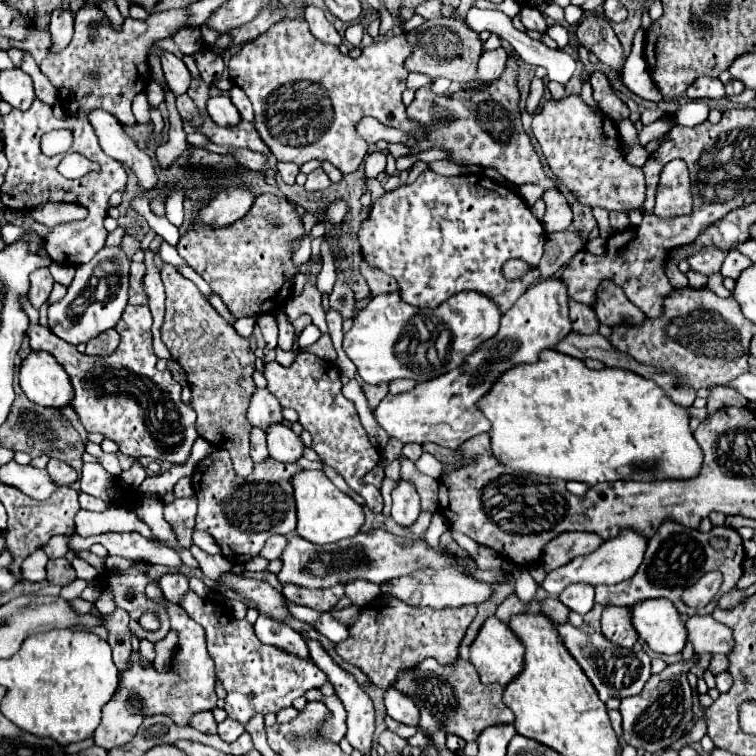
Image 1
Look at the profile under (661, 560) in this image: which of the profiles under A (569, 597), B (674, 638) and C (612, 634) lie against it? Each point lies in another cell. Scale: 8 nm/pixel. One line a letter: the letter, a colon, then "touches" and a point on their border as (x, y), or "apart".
A: touches (594, 595)
B: touches (660, 598)
C: touches (616, 605)

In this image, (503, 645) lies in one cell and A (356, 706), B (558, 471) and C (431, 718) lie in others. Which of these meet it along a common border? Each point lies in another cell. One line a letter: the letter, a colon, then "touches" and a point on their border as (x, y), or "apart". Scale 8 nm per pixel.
A: apart
B: apart
C: touches (480, 678)

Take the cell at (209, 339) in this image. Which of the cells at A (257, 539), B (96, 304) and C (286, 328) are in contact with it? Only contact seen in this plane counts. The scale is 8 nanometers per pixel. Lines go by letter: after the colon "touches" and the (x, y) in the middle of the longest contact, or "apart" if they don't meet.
A: touches (232, 462)
B: apart
C: apart

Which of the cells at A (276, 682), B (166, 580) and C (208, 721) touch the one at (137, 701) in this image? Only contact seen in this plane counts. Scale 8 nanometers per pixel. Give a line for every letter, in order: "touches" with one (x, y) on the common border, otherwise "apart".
A: touches (205, 637)
B: touches (165, 595)
C: touches (196, 712)

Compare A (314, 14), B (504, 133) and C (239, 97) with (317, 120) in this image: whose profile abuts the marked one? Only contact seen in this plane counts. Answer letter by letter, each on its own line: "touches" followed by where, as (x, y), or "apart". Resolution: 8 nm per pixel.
A: touches (316, 36)
B: touches (413, 120)
C: touches (248, 99)

